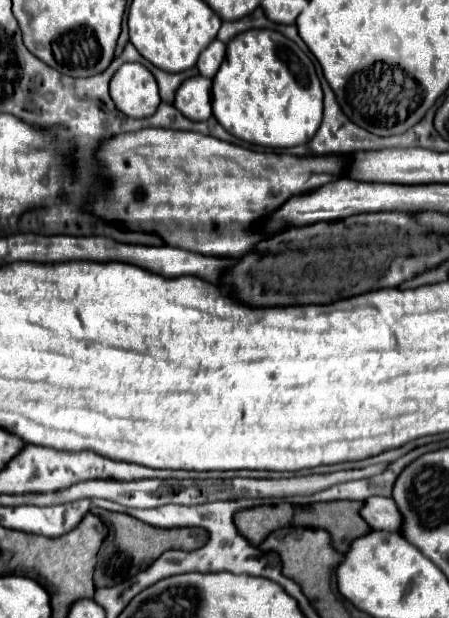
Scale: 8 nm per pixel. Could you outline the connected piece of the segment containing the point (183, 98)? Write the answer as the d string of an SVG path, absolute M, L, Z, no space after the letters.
M193 76L175 92L175 106L191 120L207 120L211 116L211 80Z

